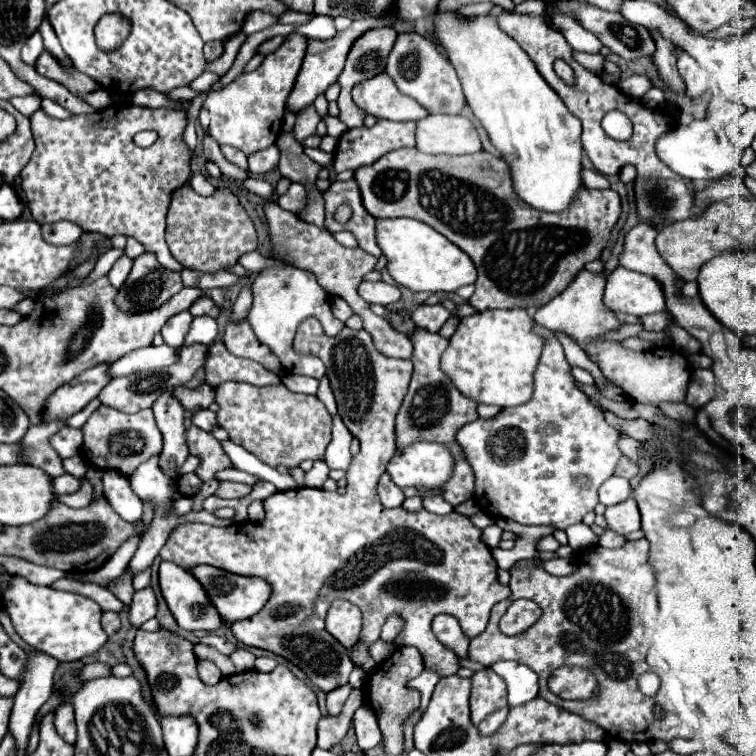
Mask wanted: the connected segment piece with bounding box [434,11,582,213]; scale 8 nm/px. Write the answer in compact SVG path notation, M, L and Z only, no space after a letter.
M436 11L434 15L434 37L436 43L446 49L448 59L456 67L456 73L462 81L464 97L472 109L472 113L480 119L482 127L488 131L494 147L504 155L504 161L512 169L514 189L522 201L534 205L534 209L558 213L564 211L576 189L582 185L580 169L582 169L582 123L574 117L556 91L544 81L538 73L532 59L524 53L524 49L498 27L496 17L478 15L472 19L462 17L458 11Z

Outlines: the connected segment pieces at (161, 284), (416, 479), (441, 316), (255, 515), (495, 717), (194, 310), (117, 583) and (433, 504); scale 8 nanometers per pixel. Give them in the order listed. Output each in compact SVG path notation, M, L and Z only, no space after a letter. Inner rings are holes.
M144 253L134 261L124 289L118 291L116 303L124 311L148 311L164 305L182 287L178 271L162 267L154 253Z
M414 443L400 455L394 455L388 463L388 473L400 489L404 487L428 487L436 489L452 475L452 455L448 447L440 443Z
M420 305L414 313L412 313L412 319L416 323L418 329L426 329L426 331L432 331L432 333L438 333L440 327L448 321L450 317L450 311L444 307L444 305Z
M256 500L249 505L248 517L252 522L262 522L264 520L265 511L262 501Z
M508 707L500 709L500 711L494 711L492 715L488 715L480 725L478 725L478 731L480 735L492 735L500 729L500 725L506 721L506 715L508 715Z
M202 297L202 299L198 299L190 309L188 309L194 317L196 315L210 315L210 317L218 317L218 313L220 313L220 309L214 305L214 301L212 299L206 299L206 297Z
M126 567L122 575L118 575L118 577L112 579L112 581L108 581L108 583L106 583L106 589L108 589L110 593L114 593L126 607L130 607L130 603L132 603L132 595L134 595L132 573L130 573L130 569Z
M428 495L428 497L422 499L422 503L424 503L424 507L426 507L428 511L438 513L438 515L444 515L444 513L452 511L452 505L448 505L440 495Z

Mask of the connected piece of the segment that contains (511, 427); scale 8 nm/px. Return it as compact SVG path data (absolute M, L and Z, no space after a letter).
M536 325L536 331L546 339L546 347L534 373L532 399L520 407L506 407L496 417L476 419L464 425L456 433L456 443L462 447L474 471L474 499L484 513L492 517L500 515L522 525L554 525L556 529L566 529L568 525L580 523L582 517L598 505L598 489L614 475L614 467L622 455L616 447L620 433L604 421L604 415L576 387L576 379L570 373L572 367L552 331L540 325Z

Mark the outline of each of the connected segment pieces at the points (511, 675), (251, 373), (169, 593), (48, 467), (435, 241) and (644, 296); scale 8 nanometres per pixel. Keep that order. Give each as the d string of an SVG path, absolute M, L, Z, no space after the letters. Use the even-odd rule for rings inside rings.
M500 661L492 665L492 671L506 681L510 707L528 703L538 695L538 677L526 665L518 661Z
M216 343L206 363L206 383L216 387L224 381L244 381L250 385L264 387L264 385L278 385L280 377L264 369L256 361L234 357L232 353L226 351L222 343Z
M162 561L162 565L160 565L160 587L162 587L162 595L164 595L172 615L176 617L176 621L182 629L186 629L186 631L196 631L196 629L216 631L224 625L216 607L212 605L204 587L200 585L200 581L196 577L192 577L192 573L184 571L182 567L168 563L168 561Z
M48 421L32 425L22 441L22 461L44 469L52 477L64 475L66 471L62 467L62 459L50 445L50 437L56 435L64 425L66 421Z
M380 219L376 223L378 245L388 259L388 271L398 285L408 287L410 291L428 291L428 293L452 293L462 285L476 281L476 267L472 259L440 235L430 225L416 219Z
M618 267L608 275L604 303L608 309L622 311L634 317L660 313L666 309L662 283L650 275Z

